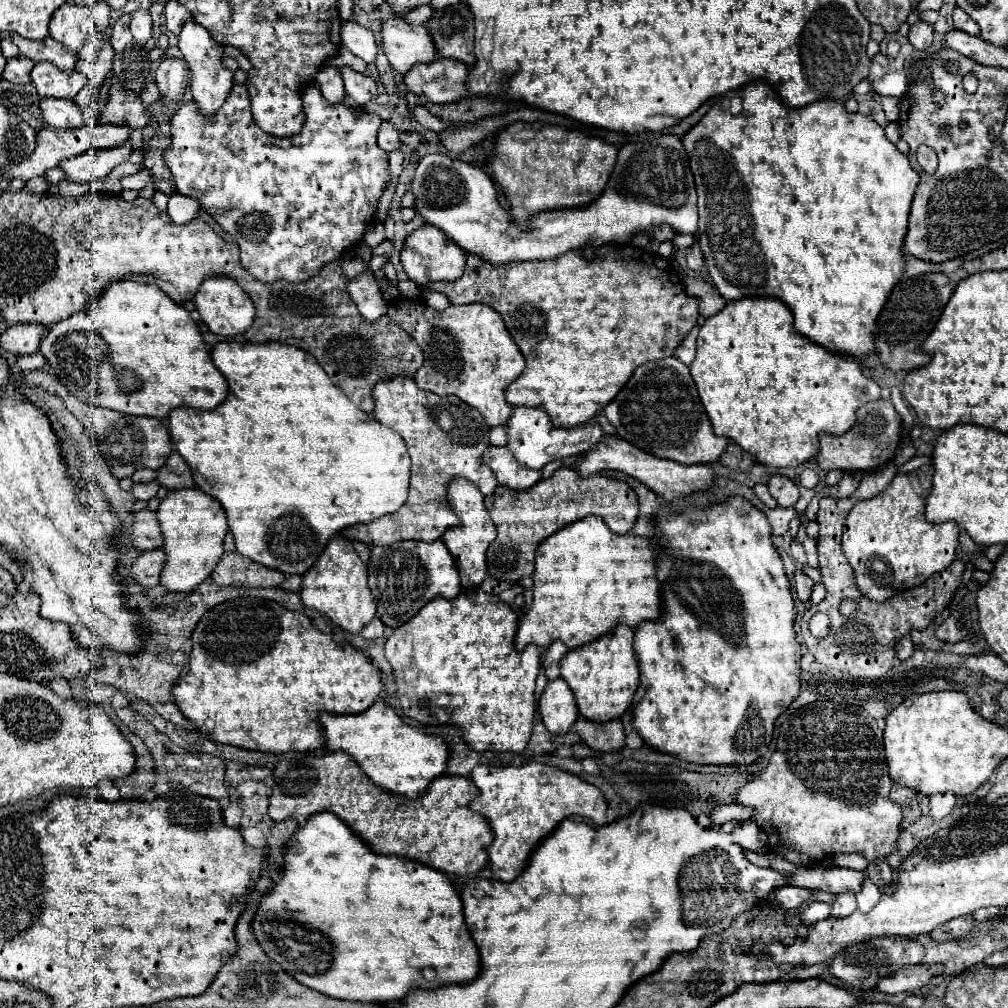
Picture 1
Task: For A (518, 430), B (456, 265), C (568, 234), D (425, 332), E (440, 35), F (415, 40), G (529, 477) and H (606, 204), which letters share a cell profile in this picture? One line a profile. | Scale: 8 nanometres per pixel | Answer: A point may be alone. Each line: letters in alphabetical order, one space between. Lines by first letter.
A
B
C H
D
E
F
G

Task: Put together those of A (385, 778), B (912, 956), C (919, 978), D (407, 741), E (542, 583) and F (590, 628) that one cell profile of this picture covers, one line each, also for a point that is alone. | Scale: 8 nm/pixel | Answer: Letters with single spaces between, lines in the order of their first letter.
A D
B
C
E F

